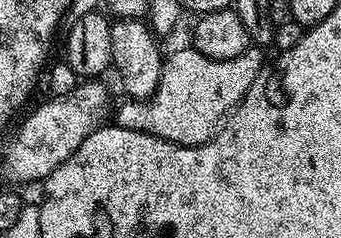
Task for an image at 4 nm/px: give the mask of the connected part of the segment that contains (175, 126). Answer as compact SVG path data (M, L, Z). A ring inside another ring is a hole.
M186 45L179 51L165 56L162 61L160 85L149 99L127 98L118 107L117 126L124 129L148 131L150 134L179 143L185 147L199 147L214 136L220 124L233 112L246 96L247 89L262 71L264 58L257 46L247 47L246 52L235 59L216 61L204 57Z

